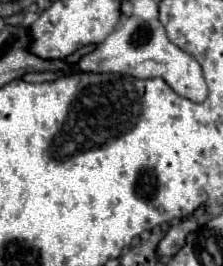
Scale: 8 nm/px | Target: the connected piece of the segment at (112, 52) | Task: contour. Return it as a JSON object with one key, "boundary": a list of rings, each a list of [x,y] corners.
{"boundary":[[[137,16],[123,18],[119,26],[97,46],[95,52],[85,54],[79,62],[83,72],[119,72],[135,78],[163,78],[179,96],[203,102],[207,98],[207,84],[201,74],[199,62],[187,52],[169,42],[163,24],[159,20],[143,20]]]}

